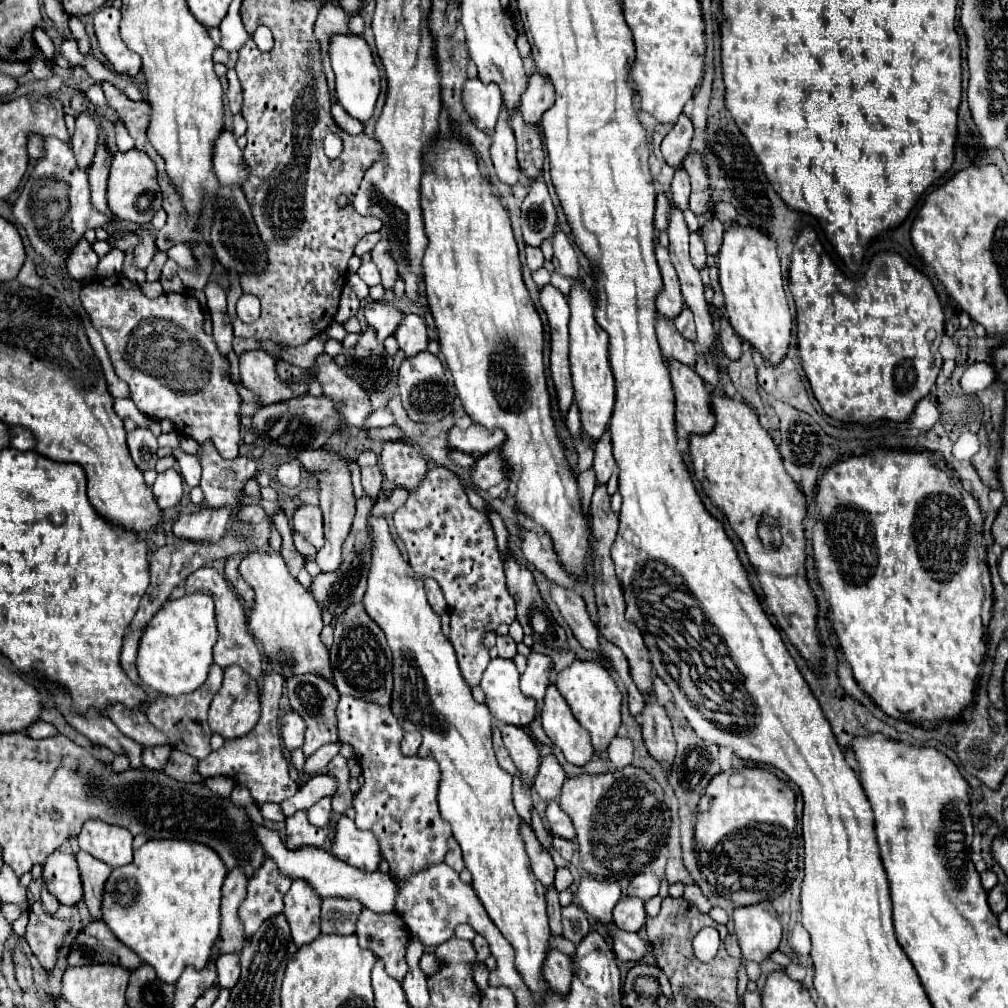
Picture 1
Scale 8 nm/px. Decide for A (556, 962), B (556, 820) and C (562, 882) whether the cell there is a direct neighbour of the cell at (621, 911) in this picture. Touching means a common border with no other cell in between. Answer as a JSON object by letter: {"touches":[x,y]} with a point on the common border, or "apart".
{"A":"apart","B":"apart","C":"apart"}

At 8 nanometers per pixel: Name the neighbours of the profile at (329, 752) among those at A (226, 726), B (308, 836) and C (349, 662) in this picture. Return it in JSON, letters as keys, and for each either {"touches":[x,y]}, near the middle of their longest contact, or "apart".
{"A":"apart","B":"apart","C":"apart"}

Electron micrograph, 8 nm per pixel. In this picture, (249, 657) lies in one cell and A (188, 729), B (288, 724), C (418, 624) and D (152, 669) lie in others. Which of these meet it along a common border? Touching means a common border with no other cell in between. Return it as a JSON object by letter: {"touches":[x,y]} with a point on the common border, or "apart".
{"A":{"touches":[218,665]},"B":"apart","C":"apart","D":{"touches":[214,617]}}

